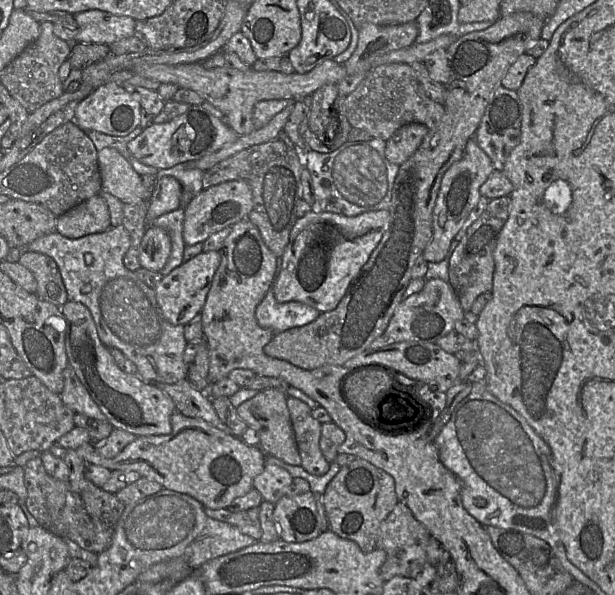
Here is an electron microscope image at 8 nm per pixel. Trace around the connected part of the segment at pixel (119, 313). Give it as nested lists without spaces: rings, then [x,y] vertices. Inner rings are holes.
[[[121,224],[107,231],[69,239],[59,232],[41,236],[23,248],[50,256],[57,264],[66,288],[68,301],[81,302],[90,311],[101,342],[108,348],[119,349],[137,367],[139,377],[154,384],[174,384],[187,378],[188,365],[183,360],[187,341],[184,326],[169,323],[162,315],[154,288],[146,285],[124,266],[123,258],[131,246],[128,231]]]

